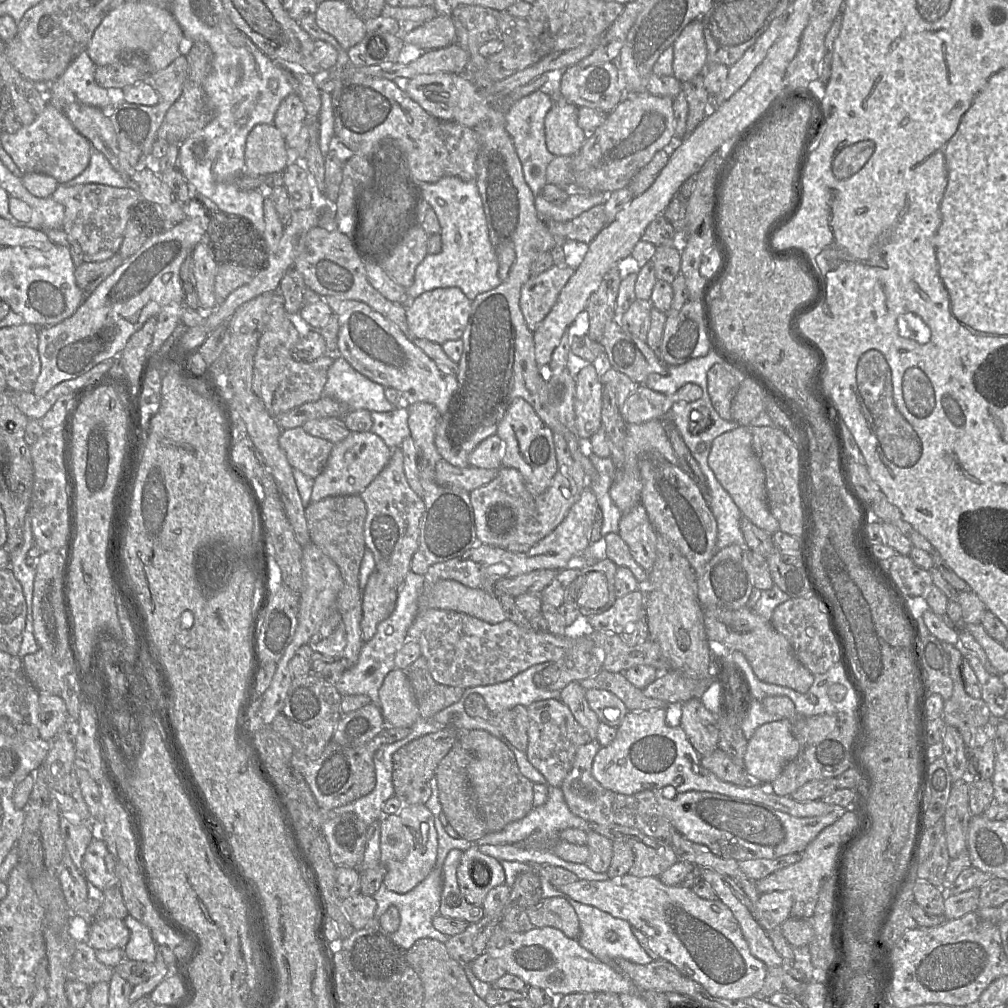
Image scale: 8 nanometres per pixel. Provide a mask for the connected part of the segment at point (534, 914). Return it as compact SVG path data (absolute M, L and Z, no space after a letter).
M563 898L542 899L536 905L526 908L526 912L536 928L553 927L570 939L577 939L580 935L578 916Z

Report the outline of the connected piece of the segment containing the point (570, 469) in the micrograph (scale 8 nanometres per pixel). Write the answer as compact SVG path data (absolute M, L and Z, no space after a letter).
M553 433L553 440L556 451L557 472L550 486L543 493L531 494L526 488L521 473L514 468L506 467L500 467L497 476L490 483L470 492L479 543L502 549L506 549L512 544L533 546L549 535L564 520L570 508L589 484L581 464L573 459L565 438L558 433Z

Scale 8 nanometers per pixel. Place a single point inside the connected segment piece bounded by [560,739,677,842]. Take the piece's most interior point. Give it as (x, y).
(586, 798)

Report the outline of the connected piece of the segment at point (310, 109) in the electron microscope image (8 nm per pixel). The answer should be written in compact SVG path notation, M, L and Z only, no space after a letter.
M272 59L280 68L295 94L301 99L309 118L318 118L321 109L321 91L311 74L295 63Z

